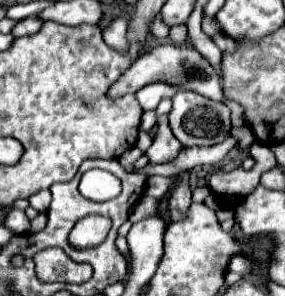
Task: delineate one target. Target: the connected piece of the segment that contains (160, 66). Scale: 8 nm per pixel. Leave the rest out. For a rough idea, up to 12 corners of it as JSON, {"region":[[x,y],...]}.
{"region":[[156,46],[108,88],[118,98],[166,82],[224,100],[216,70],[194,48]]}

